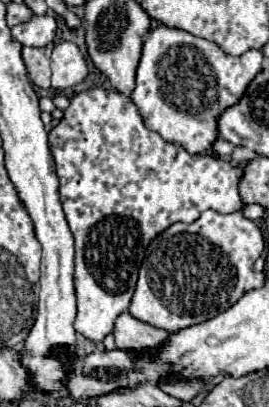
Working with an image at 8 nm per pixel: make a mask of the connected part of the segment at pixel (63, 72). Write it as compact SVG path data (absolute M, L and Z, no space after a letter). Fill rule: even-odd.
M59 43L51 55L51 87L67 89L87 77L87 63L75 43Z

